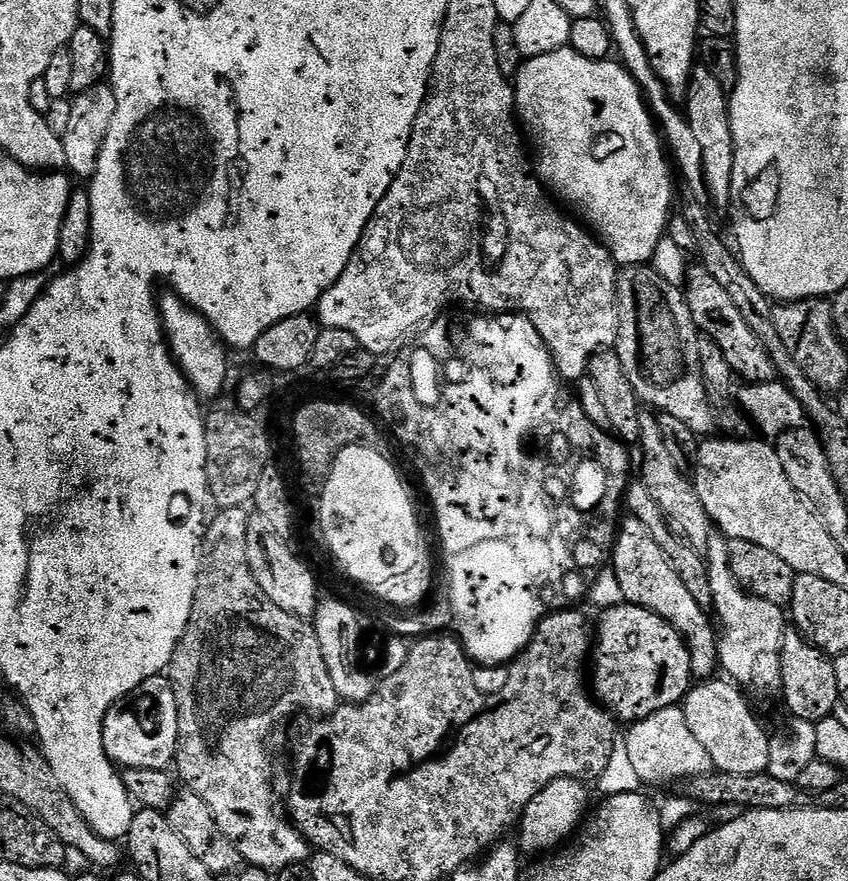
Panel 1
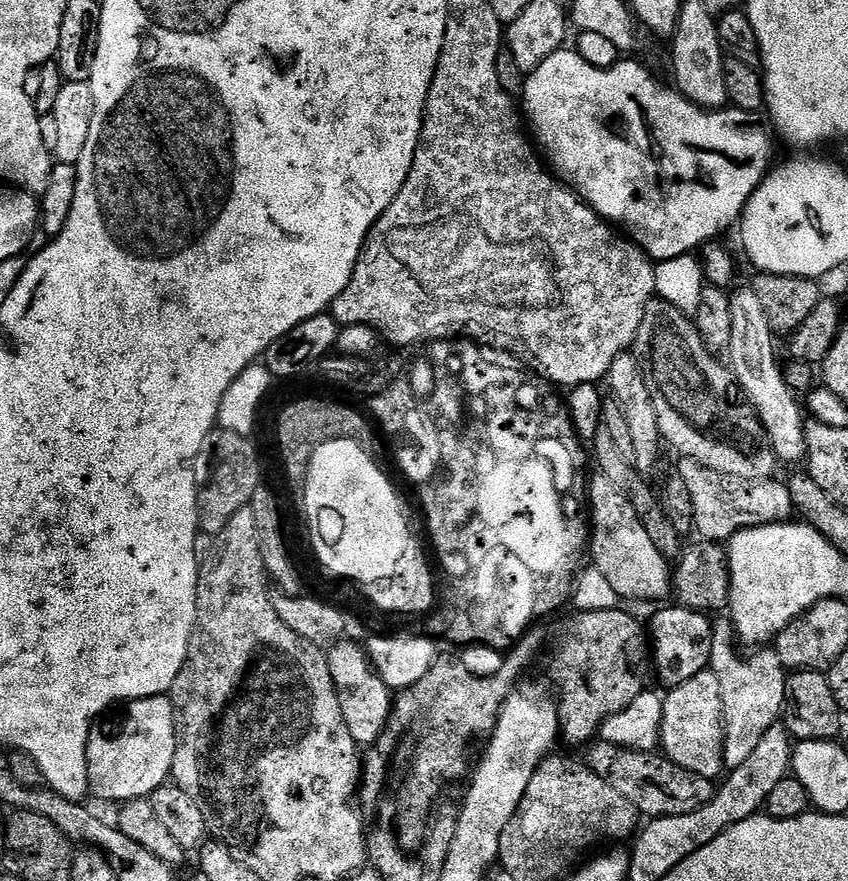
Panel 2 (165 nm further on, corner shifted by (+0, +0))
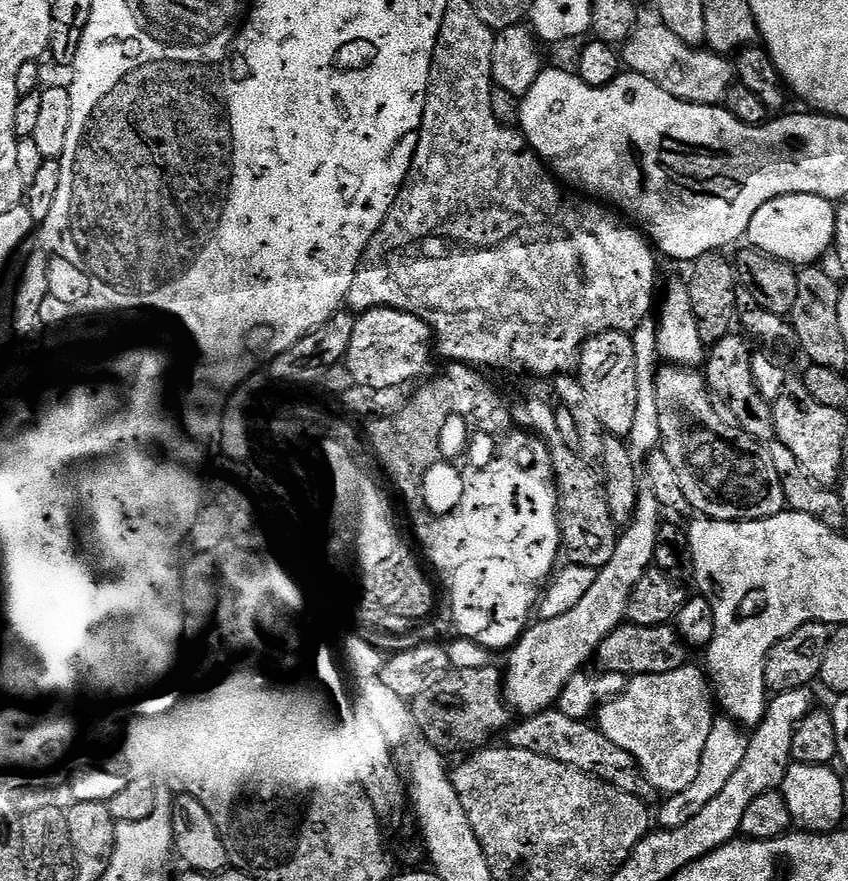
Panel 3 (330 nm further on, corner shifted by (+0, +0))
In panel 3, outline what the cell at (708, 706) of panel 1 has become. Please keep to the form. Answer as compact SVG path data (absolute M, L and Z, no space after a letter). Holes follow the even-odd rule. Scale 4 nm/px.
M685 666L669 672L636 674L628 681L628 687L619 696L600 705L598 727L602 735L610 738L614 746L622 746L638 762L644 776L657 793L675 794L686 790L694 778L698 778L698 766L702 766L702 750L710 738L714 719L714 693L705 669Z

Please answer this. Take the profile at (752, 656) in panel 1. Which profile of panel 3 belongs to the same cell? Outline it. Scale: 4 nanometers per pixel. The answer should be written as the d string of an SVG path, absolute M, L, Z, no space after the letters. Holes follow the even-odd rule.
M713 719L710 738L706 740L706 750L702 750L702 766L698 766L698 778L694 778L694 782L690 782L690 786L686 786L686 790L669 795L665 799L668 801L660 808L659 827L686 826L686 822L690 822L690 818L694 818L694 814L702 814L702 810L706 810L706 806L710 806L710 802L714 802L714 798L718 798L718 794L722 794L722 790L726 790L726 782L730 782L734 770L738 770L738 766L742 766L742 758L746 758L749 739L749 733L735 720Z

